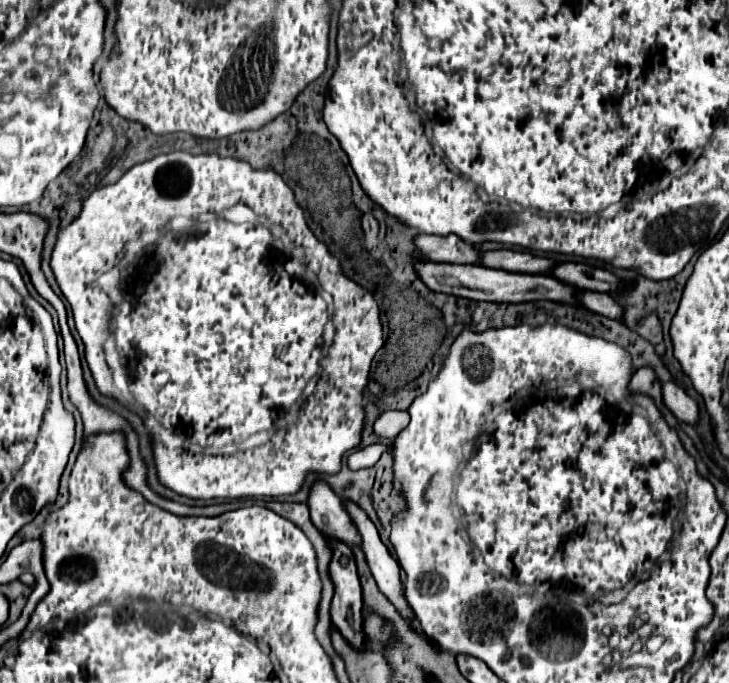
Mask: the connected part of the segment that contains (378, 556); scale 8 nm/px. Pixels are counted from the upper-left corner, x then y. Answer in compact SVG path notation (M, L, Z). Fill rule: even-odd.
M344 500L344 506L352 514L352 520L362 534L362 550L366 554L366 560L368 560L368 566L372 570L376 584L388 596L388 600L400 610L400 614L414 622L414 614L412 614L412 610L410 610L410 606L404 598L398 560L390 556L388 548L382 544L382 540L378 536L376 526L368 520L368 516L356 504L352 504L350 500Z

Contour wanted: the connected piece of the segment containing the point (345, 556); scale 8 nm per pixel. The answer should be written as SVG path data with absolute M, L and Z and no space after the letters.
M328 538L328 542L334 552L330 562L330 574L336 586L332 598L332 622L354 648L364 648L364 634L362 634L364 602L354 554L340 540Z

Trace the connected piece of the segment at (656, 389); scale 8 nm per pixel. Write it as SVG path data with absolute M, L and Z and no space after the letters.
M650 366L638 368L634 378L632 378L632 382L630 382L630 388L634 392L642 392L642 394L652 396L656 400L656 406L664 408L664 402L662 402L662 382L656 376L654 368L650 368Z

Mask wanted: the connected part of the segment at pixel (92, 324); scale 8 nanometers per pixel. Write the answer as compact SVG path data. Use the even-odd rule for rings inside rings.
M170 150L170 152L164 152L164 154L159 154L159 155L157 155L157 156L154 156L154 158L152 158L152 160L148 160L148 162L142 162L142 164L138 164L138 166L132 166L132 168L130 168L130 170L128 170L128 172L126 172L126 174L124 174L124 176L122 176L122 178L120 178L120 180L118 180L118 182L114 182L114 184L110 184L110 186L104 186L104 188L98 188L98 190L94 190L94 192L92 192L92 194L90 194L90 196L88 196L88 198L86 198L86 200L84 200L84 202L82 202L82 212L80 212L80 214L78 214L78 220L72 220L72 222L70 222L70 224L68 224L68 226L64 226L64 228L62 228L62 230L60 230L60 232L58 232L58 238L56 238L56 246L54 246L54 252L52 252L52 260L50 260L50 266L52 266L52 272L54 272L54 276L56 276L56 282L58 282L58 286L60 286L60 290L62 290L62 294L64 294L64 298L66 298L66 300L68 300L68 302L70 302L70 306L72 306L72 312L74 312L74 320L76 320L76 330L78 330L78 334L80 334L80 338L82 338L82 342L84 342L84 346L86 346L86 350L84 350L84 354L85 354L85 358L86 358L86 362L88 362L88 366L90 366L90 372L92 372L92 378L94 378L94 382L96 382L96 386L98 386L98 390L100 390L100 394L102 394L102 396L112 396L112 398L116 398L116 391L117 391L117 392L118 392L118 396L119 396L119 398L120 398L120 399L119 399L119 400L117 400L117 401L119 401L119 402L120 402L120 403L121 403L121 404L122 404L122 405L124 405L124 406L125 406L125 407L126 407L126 408L128 408L128 409L129 409L129 410L131 410L131 411L133 411L133 412L134 412L134 413L135 413L135 414L137 414L137 415L138 415L138 416L140 416L140 417L141 417L141 418L142 418L142 419L143 419L143 421L144 421L144 424L145 424L145 426L146 426L146 427L147 427L147 428L148 428L148 430L149 430L149 432L150 432L150 434L151 434L151 436L152 436L152 448L153 448L153 456L154 456L154 464L155 464L155 465L156 465L156 469L157 469L157 476L158 476L158 479L159 479L159 482L160 482L160 483L161 483L161 484L162 484L162 485L163 485L163 486L165 486L165 487L168 487L168 488L170 488L170 489L171 489L171 490L174 490L174 492L176 492L176 493L177 493L177 494L179 494L179 495L182 495L182 496L186 496L186 498L192 498L192 500L212 500L212 498L224 498L224 500L232 500L232 498L254 498L254 499L256 499L256 498L257 498L257 499L260 499L260 498L263 498L263 497L266 497L266 496L268 496L268 497L270 497L270 498L278 498L278 496L288 496L288 494L296 494L296 492L300 492L300 488L302 488L302 486L304 486L304 480L306 480L306 476L308 476L308 474L336 474L336 472L340 472L340 468L342 468L342 458L344 458L344 452L348 452L348 450L352 450L352 448L358 448L358 446L360 446L360 442L362 442L362 430L364 430L364 424L366 424L366 410L364 410L364 402L362 402L362 400L364 400L364 388L366 388L366 386L368 386L368 382L370 382L370 366L372 366L372 360L374 360L374 356L376 356L376 352L378 352L378 350L380 350L380 348L382 348L382 346L384 346L384 336L382 336L382 324L380 324L380 308L378 308L378 304L376 304L376 300L374 300L374 296L372 296L372 292L364 292L364 288L360 288L360 284L356 284L356 282L354 282L354 280L350 280L350 278L348 278L348 276L344 276L344 272L342 272L342 268L340 268L340 260L338 260L338 258L336 258L336 256L332 256L332 252L328 252L328 246L326 246L326 244L324 244L324 242L320 242L320 240L316 240L316 236L314 236L314 232L312 232L312 230L310 230L310 228L308 228L308 224L306 224L306 220L304 220L304 210L302 210L302 208L300 208L300 204L296 204L296 198L294 198L294 192L292 192L292 188L290 188L290 186L288 186L288 184L286 184L286 182L284 182L284 180L282 180L282 176L280 176L280 174L278 174L278 172L274 172L274 168L272 168L272 166L268 166L268 168L262 168L262 170L256 170L256 168L252 168L252 166L250 166L250 164L248 164L248 162L246 162L246 160L238 160L238 158L222 158L222 156L218 156L218 154L196 154L196 156L192 156L192 154L188 154L188 152L180 152L180 150ZM170 218L176 218L176 232L172 232L172 230L168 230L168 232L166 232L166 234L164 234L164 236L162 236L162 238L160 238L160 240L158 240L158 242L156 242L156 241L157 241L157 240L156 240L156 238L155 238L155 236L154 236L154 234L153 234L153 233L152 233L152 231L145 231L145 232L144 232L144 233L143 233L143 234L142 234L142 235L141 235L141 237L140 237L140 238L138 238L138 239L135 239L135 240L133 240L133 241L130 241L130 242L127 242L127 243L126 243L126 244L125 244L125 248L124 248L124 249L125 249L125 250L124 250L124 253L123 253L123 254L122 254L122 255L121 255L121 257L120 257L120 261L121 261L121 262L123 262L123 261L124 261L124 260L126 260L126 259L136 259L136 260L134 260L134 262L144 262L144 264L134 264L134 266L132 266L132 272L128 272L128 278L124 278L124 282L122 282L122 292L126 292L126 294L128 294L128 301L127 301L127 299L126 299L126 298L124 298L124 299L123 299L123 300L122 300L122 302L121 302L121 303L120 303L120 305L115 305L115 307L114 307L114 306L112 306L112 302L110 302L110 300L108 300L108 296L106 296L106 294L104 294L104 292L100 292L100 290L92 290L92 288L90 288L90 282L94 282L94 280L96 280L96 278L98 278L98 276L100 276L100 274L102 274L102 272L106 272L106 270L108 270L108 268L112 268L112 266L114 266L114 264L116 264L116 256L118 256L118 254L120 254L120 252L122 252L122 244L124 244L124 242L126 242L126 240L128 240L128 238L136 238L136 228L158 228L158 226L164 226L164 224L168 224L168 220L170 220ZM119 372L120 372L120 373L121 373L121 374L124 374L124 375L126 375L126 377L127 377L127 378L128 378L128 380L129 380L129 382L130 382L130 389L129 389L129 385L118 385L118 376L119 376ZM308 396L310 396L310 398L308 398L308 404L306 404L306 406L304 406L304 412L302 412L302 416L300 416L300 420L298 420L298 424L296 424L296 426L292 426L292 428L290 428L290 430L280 430L280 432L278 432L278 434L276 434L276 432L274 432L274 430L277 430L277 427L275 427L275 424L274 424L274 423L275 423L275 422L274 422L274 420L275 420L275 418L277 418L277 417L279 417L279 415L288 415L288 414L289 414L289 415L295 415L295 417L296 417L296 416L297 416L297 415L298 415L298 413L299 413L299 409L300 409L300 404L301 404L301 402L302 402L302 405L303 405L303 404L304 404L304 402L305 402L305 400L306 400L306 397L308 397ZM185 442L190 442L190 444L198 444L198 446L202 446L202 448L203 448L203 449L202 449L202 450L204 450L204 449L205 449L205 448L208 448L208 446L212 446L212 448L218 448L218 449L222 449L222 448L224 448L224 446L226 446L226 444L238 444L238 448L237 448L237 451L236 451L236 453L234 453L234 454L232 454L232 456L229 456L229 455L227 455L227 454L224 454L224 453L218 453L218 454L216 454L216 455L206 455L206 454L192 454L192 452L190 452L190 450L188 450L188 445L187 445L187 444L185 444Z

